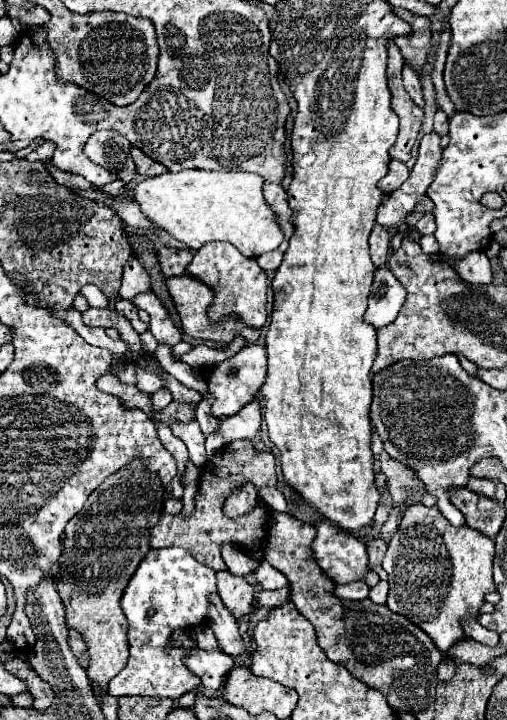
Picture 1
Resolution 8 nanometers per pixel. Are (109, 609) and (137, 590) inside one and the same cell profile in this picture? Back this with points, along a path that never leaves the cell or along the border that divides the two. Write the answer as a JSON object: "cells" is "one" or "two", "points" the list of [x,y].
{"cells":"two","points":[[128,661],[128,624],[120,601],[127,584],[130,584],[131,576],[133,576],[137,566],[144,560],[150,549]]}

